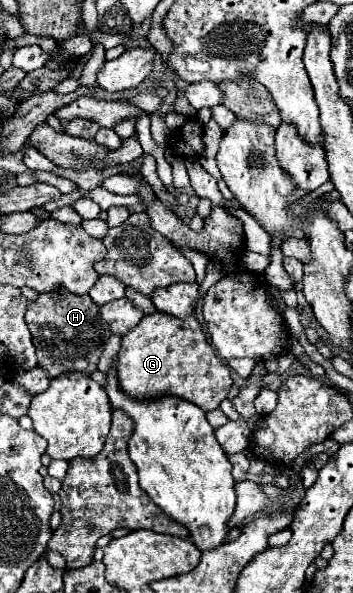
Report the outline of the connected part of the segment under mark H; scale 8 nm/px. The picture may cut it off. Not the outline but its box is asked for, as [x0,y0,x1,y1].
[25,288,111,378]

